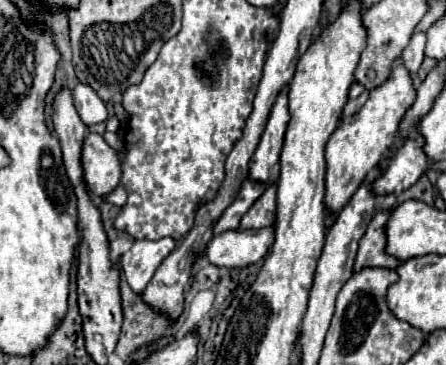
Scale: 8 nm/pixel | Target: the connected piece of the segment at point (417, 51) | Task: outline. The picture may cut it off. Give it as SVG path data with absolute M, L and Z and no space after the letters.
M415 33L407 45L407 49L403 51L401 59L403 59L403 65L405 69L411 73L411 79L415 81L417 79L417 69L421 67L423 63L423 55L425 53L425 33Z

